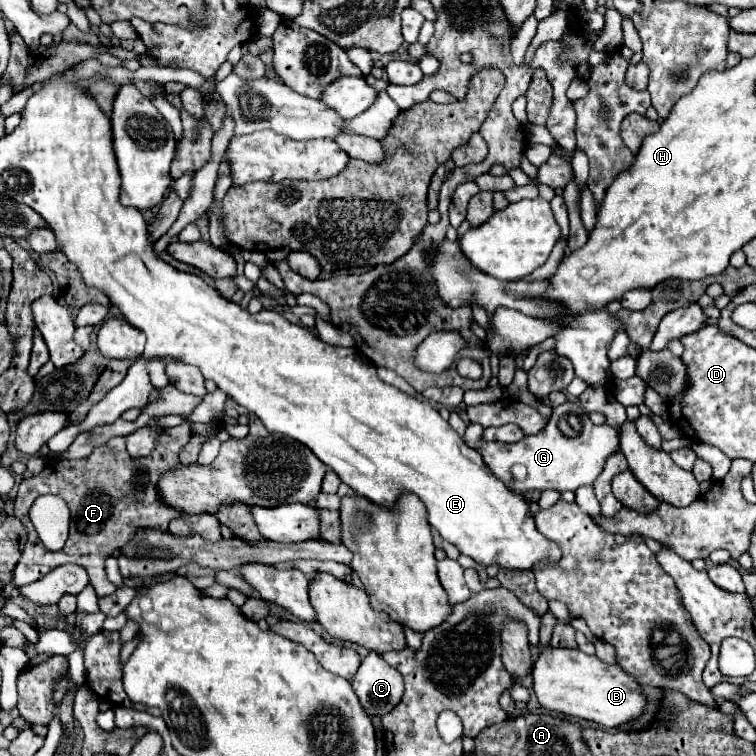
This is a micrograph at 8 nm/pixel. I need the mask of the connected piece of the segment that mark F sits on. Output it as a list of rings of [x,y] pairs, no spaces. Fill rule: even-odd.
[[[188,424],[166,428],[164,432],[158,434],[152,454],[144,458],[132,458],[126,450],[124,436],[116,436],[110,438],[106,444],[94,448],[94,452],[88,458],[82,460],[54,458],[46,464],[46,468],[38,476],[22,480],[18,486],[18,496],[14,500],[14,516],[20,518],[20,522],[28,528],[30,536],[20,558],[20,568],[14,570],[14,578],[8,584],[12,586],[14,596],[20,594],[20,588],[24,584],[44,578],[56,566],[66,562],[76,562],[86,568],[98,598],[112,594],[116,586],[106,578],[104,572],[106,558],[112,556],[116,548],[128,544],[140,528],[160,528],[168,532],[168,524],[174,518],[182,516],[178,510],[172,510],[168,504],[164,504],[164,500],[158,494],[158,482],[164,472],[176,470],[180,466],[178,454],[188,444],[190,436],[192,426]],[[42,494],[56,494],[64,498],[70,506],[70,536],[60,552],[50,552],[44,548],[28,518],[32,502]]]

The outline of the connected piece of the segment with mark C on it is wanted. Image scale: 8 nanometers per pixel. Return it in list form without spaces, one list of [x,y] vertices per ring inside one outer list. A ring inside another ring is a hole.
[[[368,652],[368,656],[362,660],[352,680],[352,688],[368,716],[388,714],[404,694],[400,672],[388,666],[384,658],[374,652]]]

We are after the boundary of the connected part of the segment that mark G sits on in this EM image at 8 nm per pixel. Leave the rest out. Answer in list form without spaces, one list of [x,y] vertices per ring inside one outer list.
[[[566,402],[552,410],[550,422],[534,436],[526,436],[516,444],[488,442],[482,438],[483,427],[470,424],[464,432],[464,444],[476,450],[486,466],[516,494],[532,490],[578,490],[592,484],[604,470],[606,458],[620,452],[620,428],[610,424],[592,424],[586,410],[580,404]]]

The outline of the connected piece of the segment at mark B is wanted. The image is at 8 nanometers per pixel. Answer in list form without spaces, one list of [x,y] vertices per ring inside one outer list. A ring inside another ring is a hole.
[[[544,648],[534,662],[532,680],[542,708],[590,720],[604,728],[620,728],[638,720],[648,702],[640,684],[618,664],[606,664],[576,648]]]

